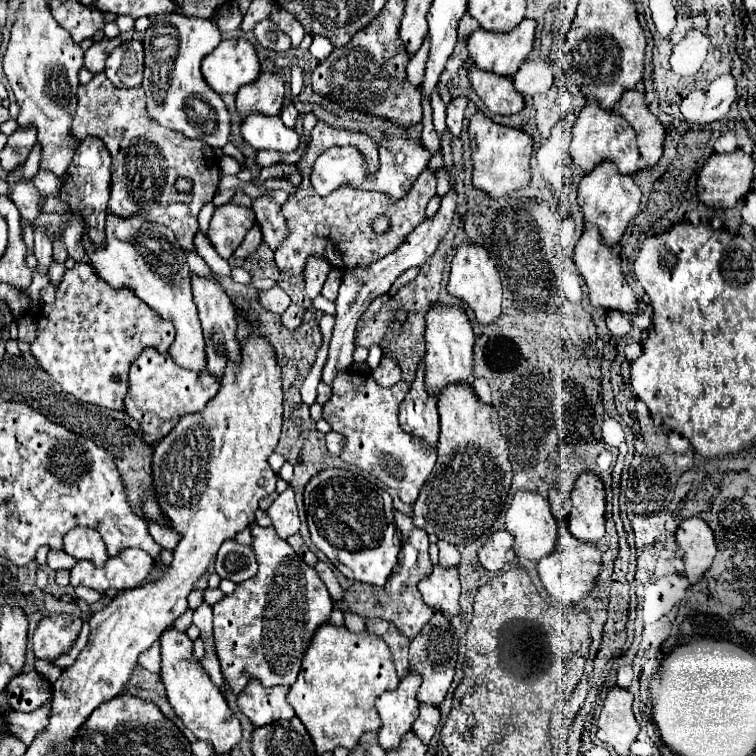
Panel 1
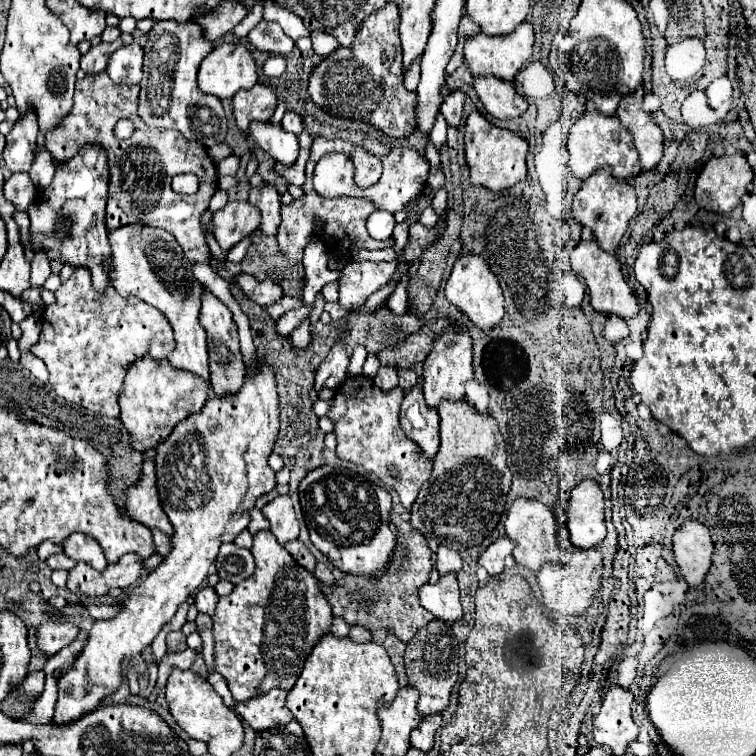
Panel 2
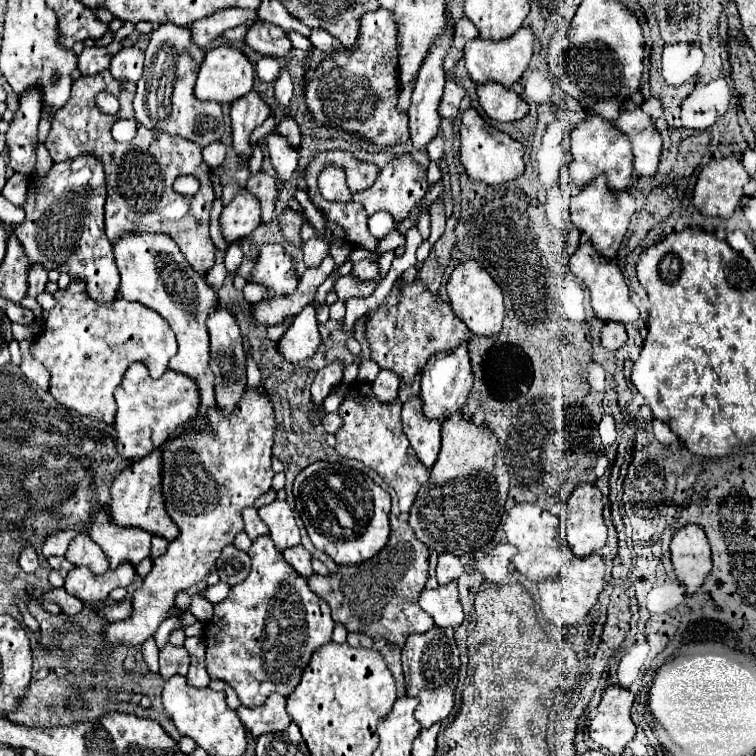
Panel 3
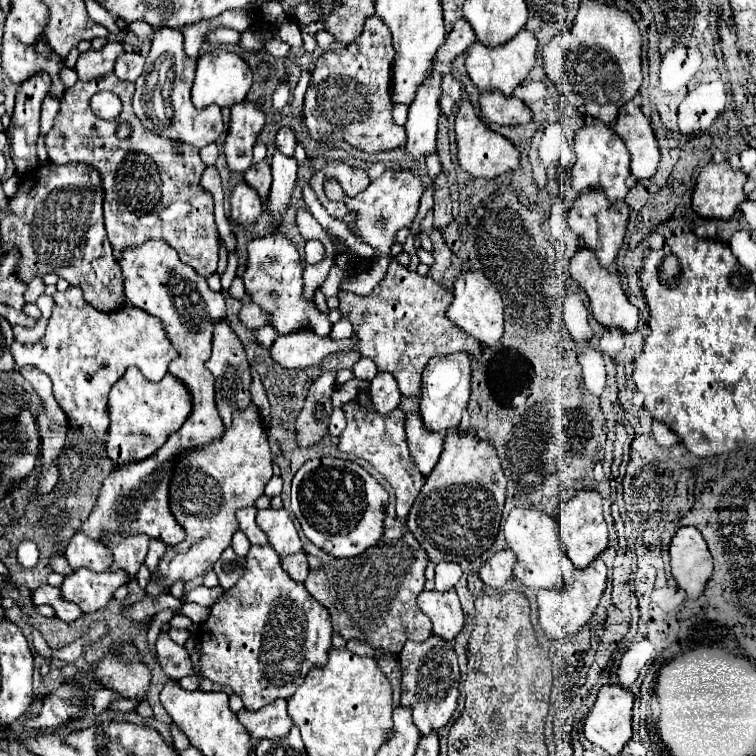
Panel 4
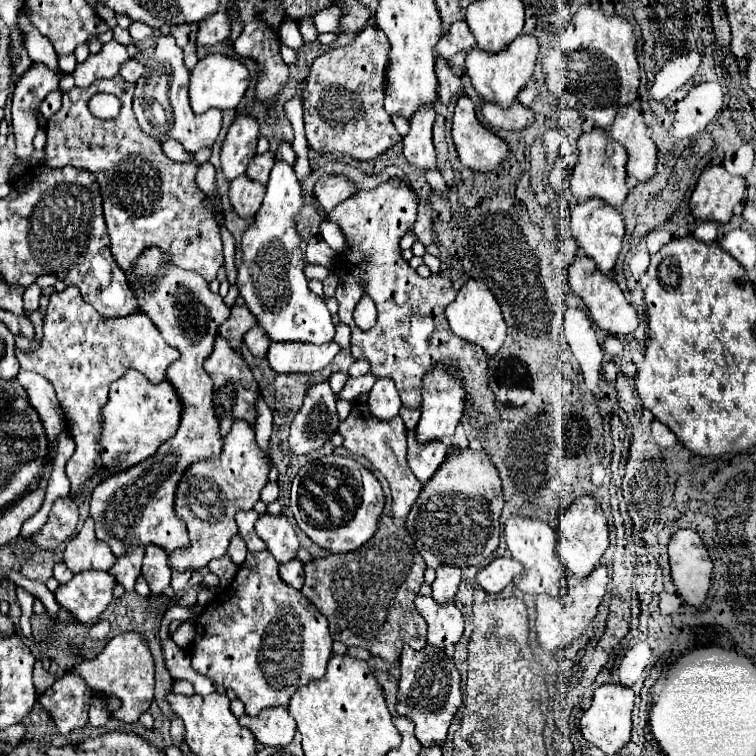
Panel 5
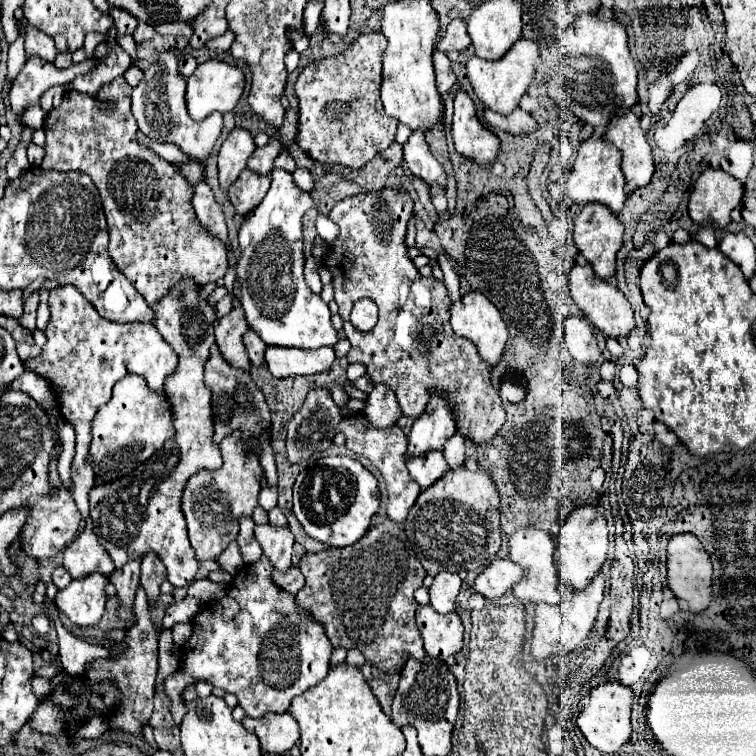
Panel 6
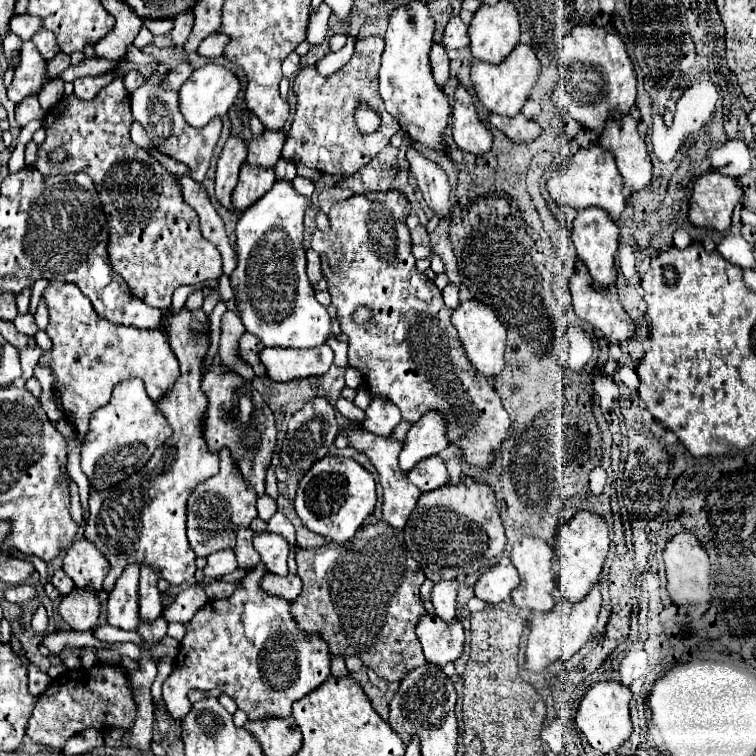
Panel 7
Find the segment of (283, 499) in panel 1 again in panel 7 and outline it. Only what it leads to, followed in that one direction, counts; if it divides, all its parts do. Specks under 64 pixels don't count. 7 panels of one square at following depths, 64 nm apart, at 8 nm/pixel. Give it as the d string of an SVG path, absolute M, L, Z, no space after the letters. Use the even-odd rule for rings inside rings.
M262 532L254 536L254 548L260 554L260 562L266 566L268 572L276 574L276 576L288 576L288 542L278 536L278 534L270 534L270 532Z

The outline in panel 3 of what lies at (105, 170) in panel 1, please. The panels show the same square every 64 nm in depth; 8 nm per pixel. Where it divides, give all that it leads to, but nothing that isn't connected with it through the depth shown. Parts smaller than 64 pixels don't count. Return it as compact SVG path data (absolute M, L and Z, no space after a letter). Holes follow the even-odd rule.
M78 156L64 164L52 164L46 176L28 176L28 196L24 202L26 220L22 224L4 224L6 232L16 234L30 264L42 264L46 270L64 272L84 280L88 296L98 304L116 300L120 274L114 262L112 244L104 234L106 178L100 160Z

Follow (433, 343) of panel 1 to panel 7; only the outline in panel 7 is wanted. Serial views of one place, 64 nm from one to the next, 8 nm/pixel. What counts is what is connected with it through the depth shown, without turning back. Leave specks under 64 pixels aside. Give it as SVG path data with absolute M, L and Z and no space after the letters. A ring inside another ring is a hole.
M428 412L410 430L404 440L402 452L398 456L398 466L402 472L410 472L420 460L436 456L448 446L444 440L444 418L438 412Z

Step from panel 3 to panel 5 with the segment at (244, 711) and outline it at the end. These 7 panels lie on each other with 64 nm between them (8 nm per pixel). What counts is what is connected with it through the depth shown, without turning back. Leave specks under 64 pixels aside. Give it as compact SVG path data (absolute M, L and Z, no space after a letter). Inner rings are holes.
M266 708L258 716L242 716L240 724L248 728L262 746L288 746L296 734L296 722L286 708Z

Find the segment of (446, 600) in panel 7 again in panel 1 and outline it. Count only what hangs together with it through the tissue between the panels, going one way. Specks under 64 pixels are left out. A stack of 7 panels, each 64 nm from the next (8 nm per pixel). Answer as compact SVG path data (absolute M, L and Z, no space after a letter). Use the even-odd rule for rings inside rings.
M440 540L438 548L440 548L440 564L442 564L442 568L456 568L460 564L460 552L456 550L456 546L450 546L448 542Z

